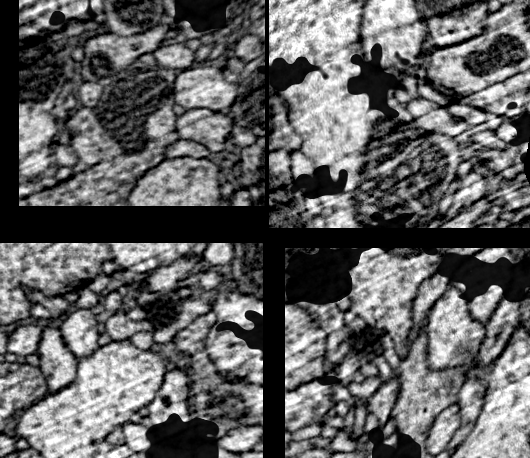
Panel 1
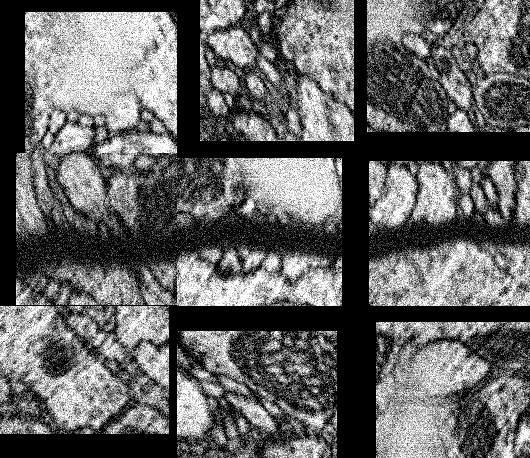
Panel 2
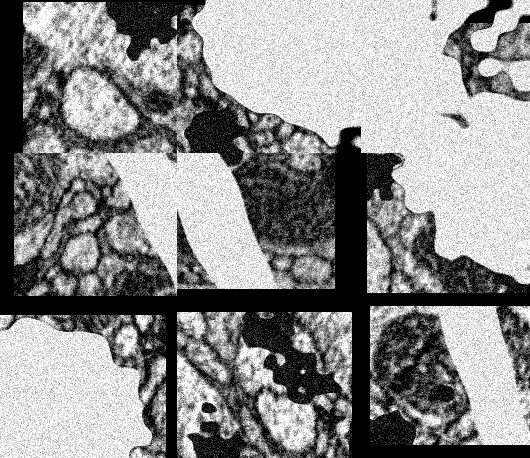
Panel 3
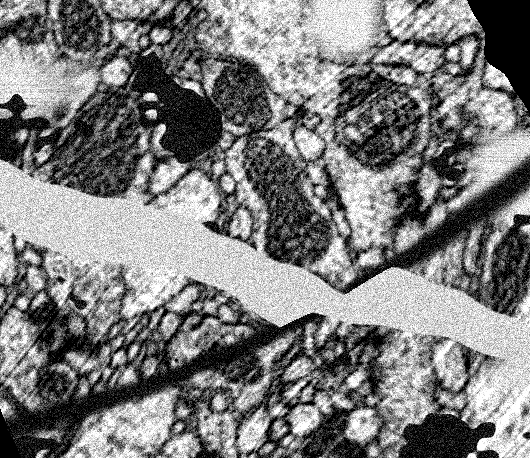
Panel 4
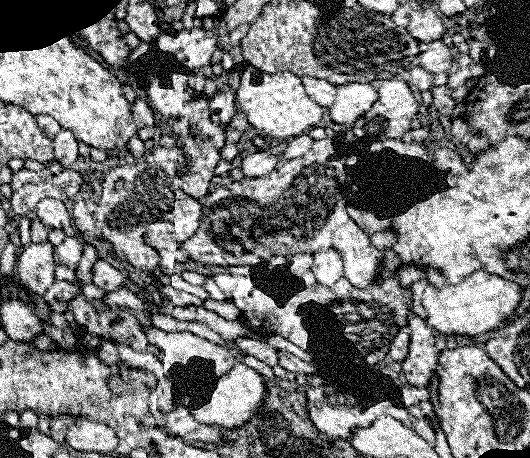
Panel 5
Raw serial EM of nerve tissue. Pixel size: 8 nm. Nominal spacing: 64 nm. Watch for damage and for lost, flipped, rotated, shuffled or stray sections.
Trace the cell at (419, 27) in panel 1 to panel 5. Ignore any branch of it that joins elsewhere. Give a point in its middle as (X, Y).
(478, 305)

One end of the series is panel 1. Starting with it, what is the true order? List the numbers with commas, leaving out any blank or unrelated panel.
1, 3, 2, 4, 5

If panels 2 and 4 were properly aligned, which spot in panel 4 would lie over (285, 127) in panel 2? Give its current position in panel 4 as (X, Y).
(165, 325)

